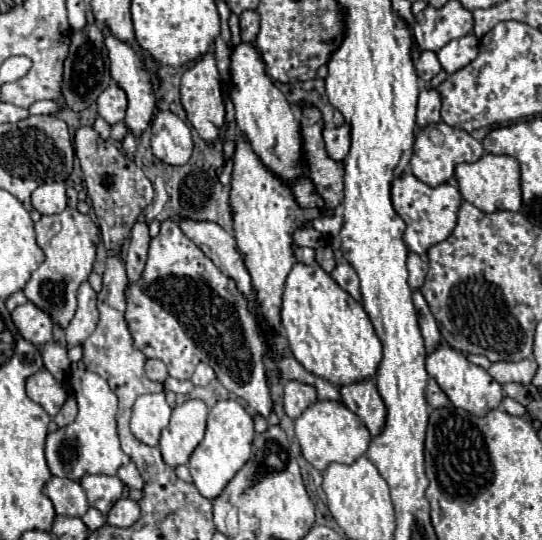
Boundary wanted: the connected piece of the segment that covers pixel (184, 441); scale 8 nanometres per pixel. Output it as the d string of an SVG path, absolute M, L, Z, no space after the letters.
M191 399L173 409L171 421L161 431L161 439L159 439L163 461L171 469L189 463L191 453L203 441L207 413L209 409L199 399Z

